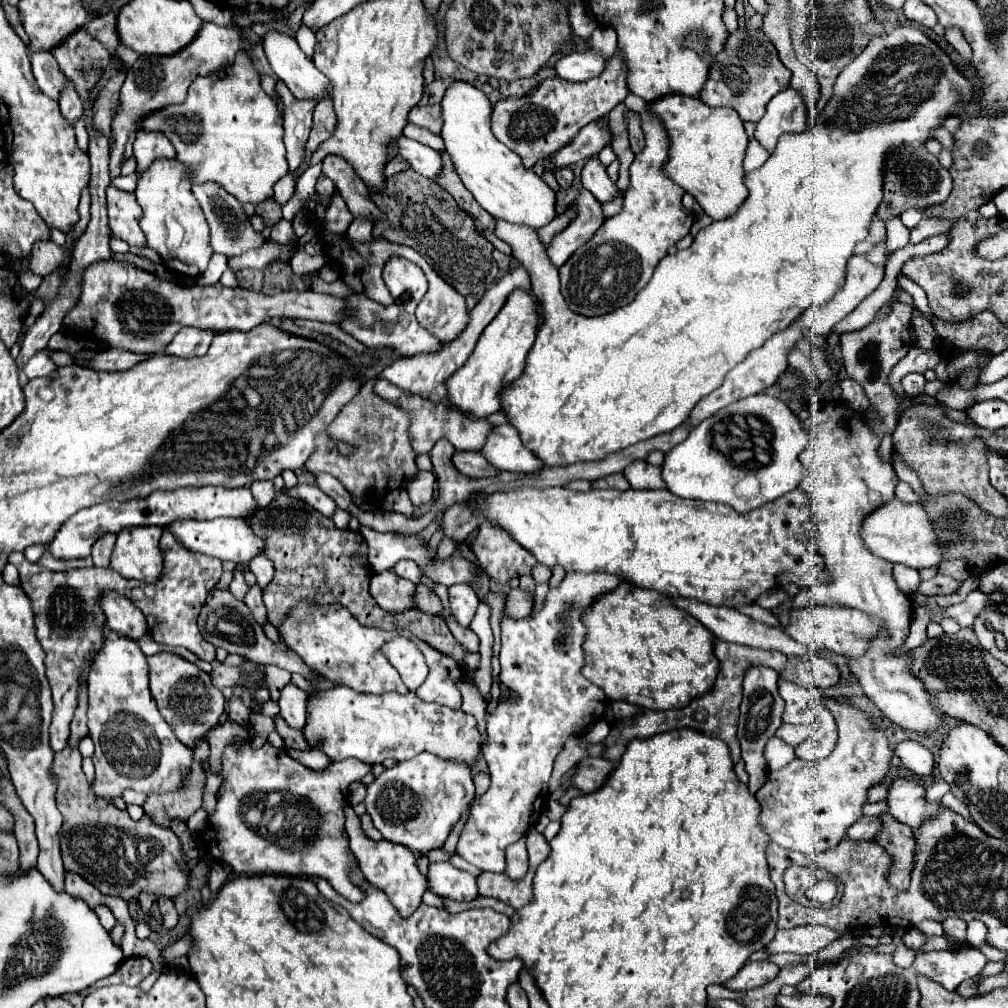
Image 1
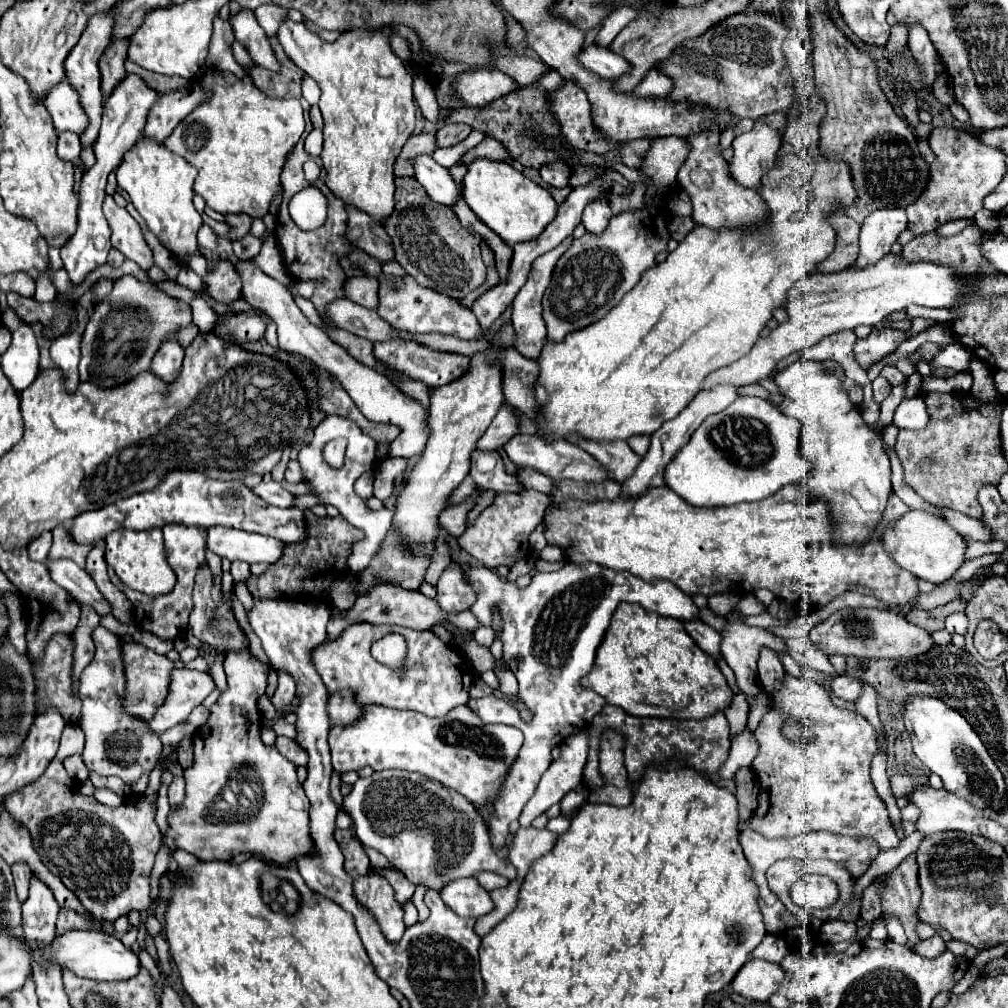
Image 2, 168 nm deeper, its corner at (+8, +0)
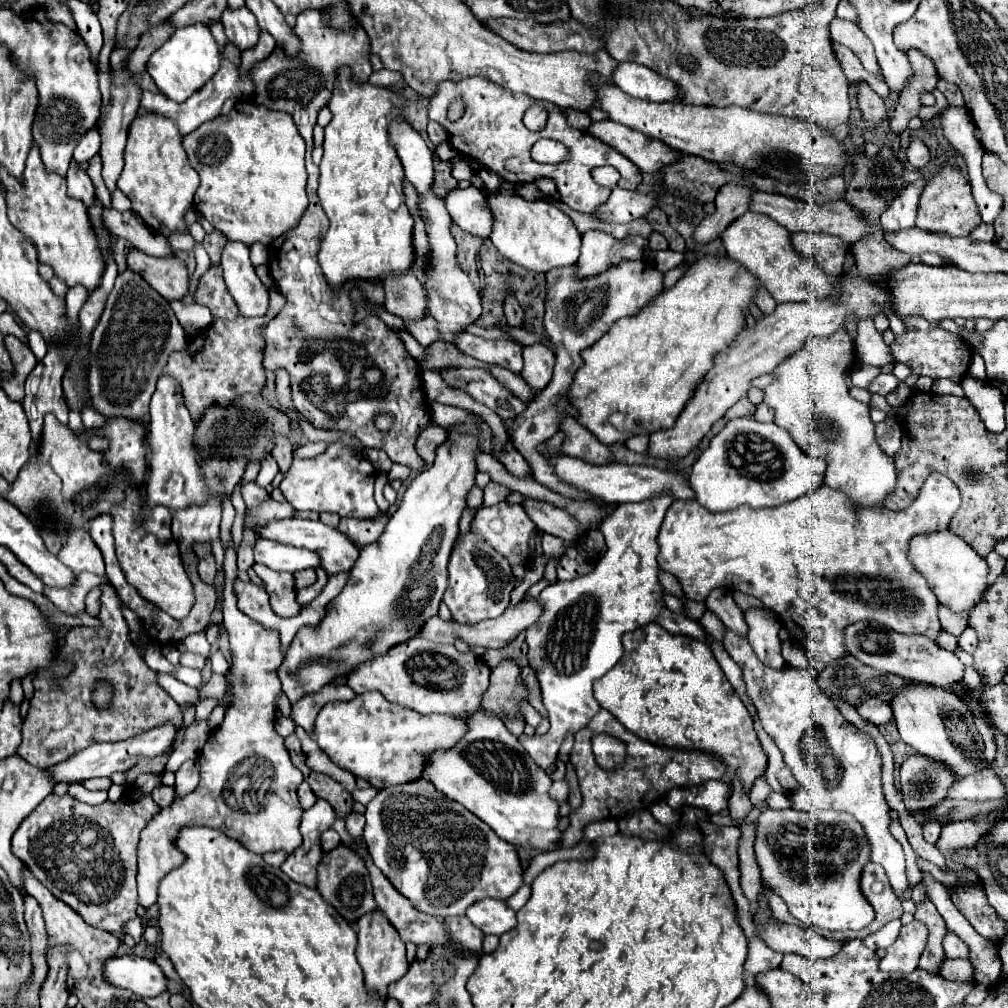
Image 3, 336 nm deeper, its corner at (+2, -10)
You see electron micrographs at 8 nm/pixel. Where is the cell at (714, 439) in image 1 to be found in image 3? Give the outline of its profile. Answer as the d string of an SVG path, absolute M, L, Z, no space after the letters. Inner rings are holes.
M751 416L729 420L693 464L687 482L695 500L709 512L729 512L739 506L767 508L797 500L823 484L825 462L805 456L793 436L775 422L757 422Z

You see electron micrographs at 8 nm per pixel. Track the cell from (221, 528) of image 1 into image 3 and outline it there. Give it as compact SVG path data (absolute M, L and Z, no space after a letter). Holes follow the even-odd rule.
M257 540L253 546L253 554L255 554L255 562L265 564L271 570L283 570L293 574L305 568L319 568L319 560L315 552L289 548L273 540Z

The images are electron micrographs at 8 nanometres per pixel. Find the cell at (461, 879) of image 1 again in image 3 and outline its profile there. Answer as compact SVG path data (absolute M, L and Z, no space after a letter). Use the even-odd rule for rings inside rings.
M485 898L473 902L465 916L483 932L483 934L497 934L501 936L503 932L515 928L515 912L503 902L495 898Z

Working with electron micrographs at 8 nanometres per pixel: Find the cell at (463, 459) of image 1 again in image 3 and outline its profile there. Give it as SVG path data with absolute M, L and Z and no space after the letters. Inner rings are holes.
M525 498L523 508L527 516L533 520L533 524L543 532L559 536L563 540L573 540L579 534L579 524L565 510L555 508L549 502Z

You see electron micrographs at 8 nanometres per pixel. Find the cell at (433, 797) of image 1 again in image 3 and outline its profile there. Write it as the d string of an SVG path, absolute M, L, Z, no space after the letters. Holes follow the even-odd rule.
M421 780L377 790L377 796L367 804L365 818L367 822L363 838L375 866L391 880L397 890L401 890L403 896L411 900L415 908L425 914L437 918L461 916L465 914L465 908L469 904L481 898L505 900L523 884L523 866L519 862L515 846L499 838L485 822L481 822L461 804L449 800L445 794L431 788L425 788L423 792Z

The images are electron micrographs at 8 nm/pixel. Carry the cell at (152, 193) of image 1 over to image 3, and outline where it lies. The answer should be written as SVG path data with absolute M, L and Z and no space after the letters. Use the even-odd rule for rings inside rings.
M145 114L133 120L125 148L125 168L117 180L117 188L127 194L133 212L141 216L151 230L161 232L163 236L175 232L189 234L185 214L193 208L193 194L199 188L199 176L189 166L177 126L169 122L169 118Z

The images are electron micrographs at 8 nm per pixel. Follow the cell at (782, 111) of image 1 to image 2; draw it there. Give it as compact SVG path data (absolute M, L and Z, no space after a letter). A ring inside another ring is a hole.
M757 122L751 132L743 132L733 140L733 160L729 174L741 186L759 190L765 170L775 166L775 154L781 148L781 132Z

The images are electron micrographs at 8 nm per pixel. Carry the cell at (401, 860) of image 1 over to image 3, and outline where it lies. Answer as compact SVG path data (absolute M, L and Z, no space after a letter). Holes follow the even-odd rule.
M373 910L369 914L363 914L355 922L355 930L359 936L357 960L365 972L365 984L369 990L375 990L379 996L387 998L387 984L399 980L409 968L407 956L405 956L405 942L401 940L397 928L387 920L387 916L381 910Z

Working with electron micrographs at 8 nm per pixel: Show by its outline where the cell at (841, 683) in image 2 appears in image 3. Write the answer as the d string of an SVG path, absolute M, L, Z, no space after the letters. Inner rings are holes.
M869 698L869 700L861 702L861 704L857 704L855 708L857 708L857 712L859 712L867 722L877 724L877 726L889 722L891 716L893 716L891 706L885 704L881 698Z

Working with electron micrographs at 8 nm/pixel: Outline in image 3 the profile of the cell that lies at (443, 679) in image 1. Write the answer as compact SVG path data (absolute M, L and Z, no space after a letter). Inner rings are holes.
M415 636L359 664L347 674L347 686L355 694L379 690L389 702L419 714L463 716L481 706L483 692L489 686L489 674L489 666L479 656L471 652L461 654L453 644L431 644Z

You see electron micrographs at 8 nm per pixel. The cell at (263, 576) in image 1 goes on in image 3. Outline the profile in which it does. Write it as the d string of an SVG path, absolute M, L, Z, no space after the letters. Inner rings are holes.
M263 564L253 566L255 574L265 582L269 602L273 604L273 610L283 617L297 616L301 612L301 604L295 599L293 588L293 576L289 572L275 572L265 568Z

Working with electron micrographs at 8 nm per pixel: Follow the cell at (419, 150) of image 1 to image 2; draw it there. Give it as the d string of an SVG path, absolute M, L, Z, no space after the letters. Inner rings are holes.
M421 154L415 158L415 178L425 188L427 196L447 208L453 208L463 196L461 186L451 178L449 170L437 164L431 156Z

